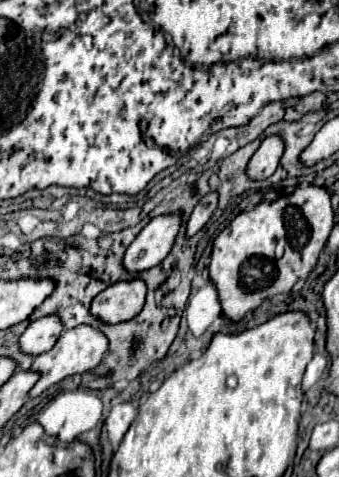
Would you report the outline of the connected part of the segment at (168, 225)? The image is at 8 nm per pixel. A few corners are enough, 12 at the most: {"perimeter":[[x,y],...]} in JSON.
{"perimeter":[[180,214],[152,218],[124,254],[138,274],[170,252]]}

